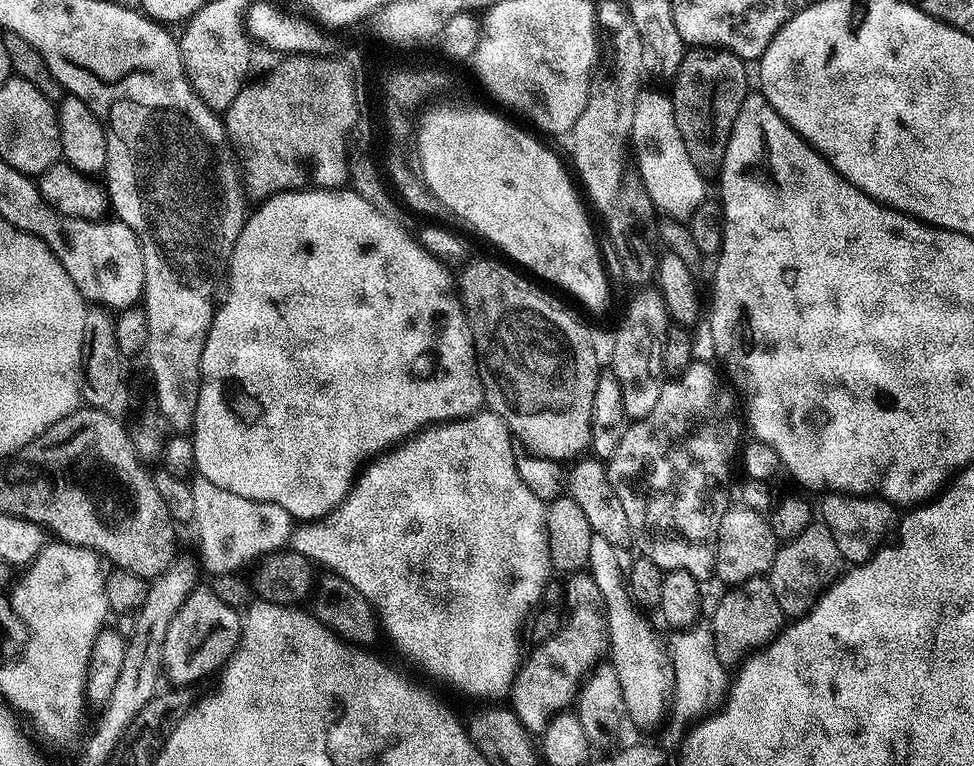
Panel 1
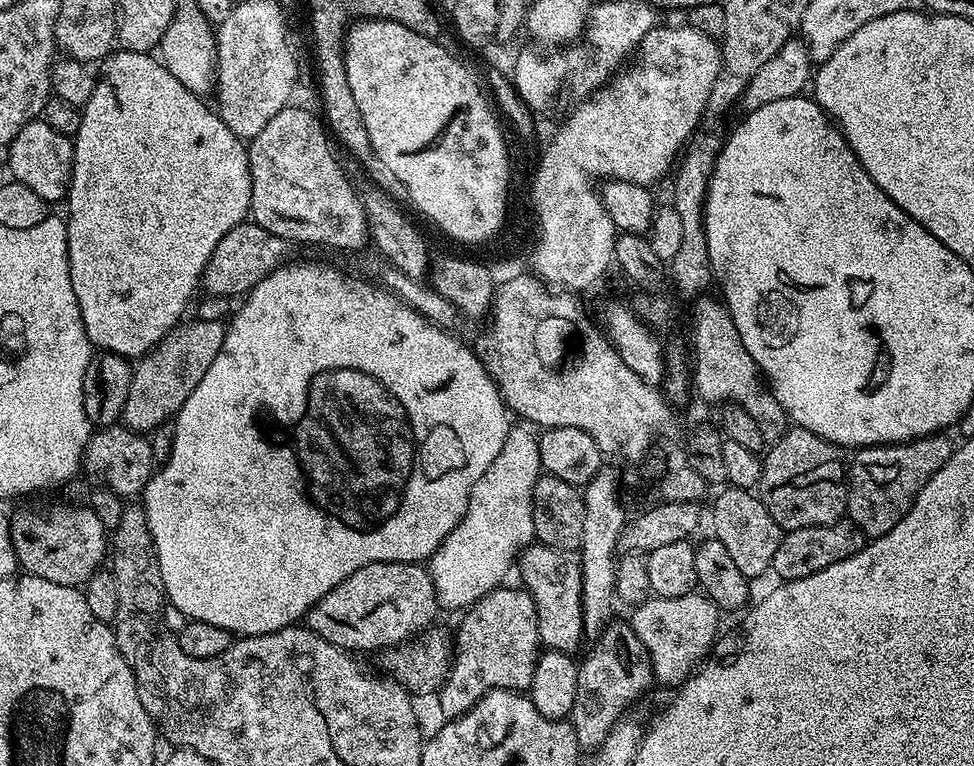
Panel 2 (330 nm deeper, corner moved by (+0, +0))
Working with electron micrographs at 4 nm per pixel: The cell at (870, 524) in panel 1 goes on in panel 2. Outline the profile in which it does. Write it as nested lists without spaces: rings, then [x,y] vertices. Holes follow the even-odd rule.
[[[947,435],[921,436],[907,444],[881,444],[859,449],[855,453],[856,461],[851,461],[848,468],[848,507],[847,519],[855,522],[865,537],[884,536],[910,510],[912,501],[930,482],[930,478],[952,456],[954,444],[947,440]]]

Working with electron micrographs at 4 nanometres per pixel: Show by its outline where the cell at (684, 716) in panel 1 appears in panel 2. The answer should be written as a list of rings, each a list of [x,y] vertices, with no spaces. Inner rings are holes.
[[[696,592],[682,598],[655,597],[631,609],[630,616],[634,634],[652,659],[652,675],[657,685],[683,684],[711,652],[721,631],[721,609],[717,608],[709,596]]]

